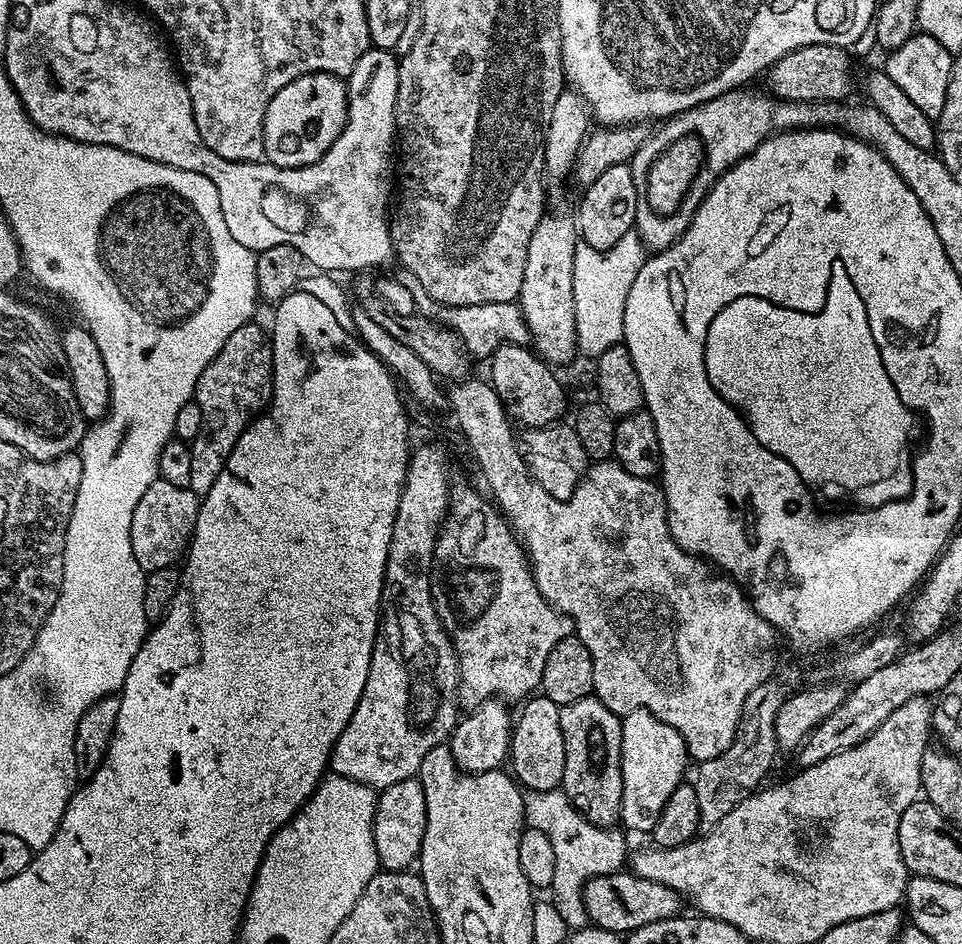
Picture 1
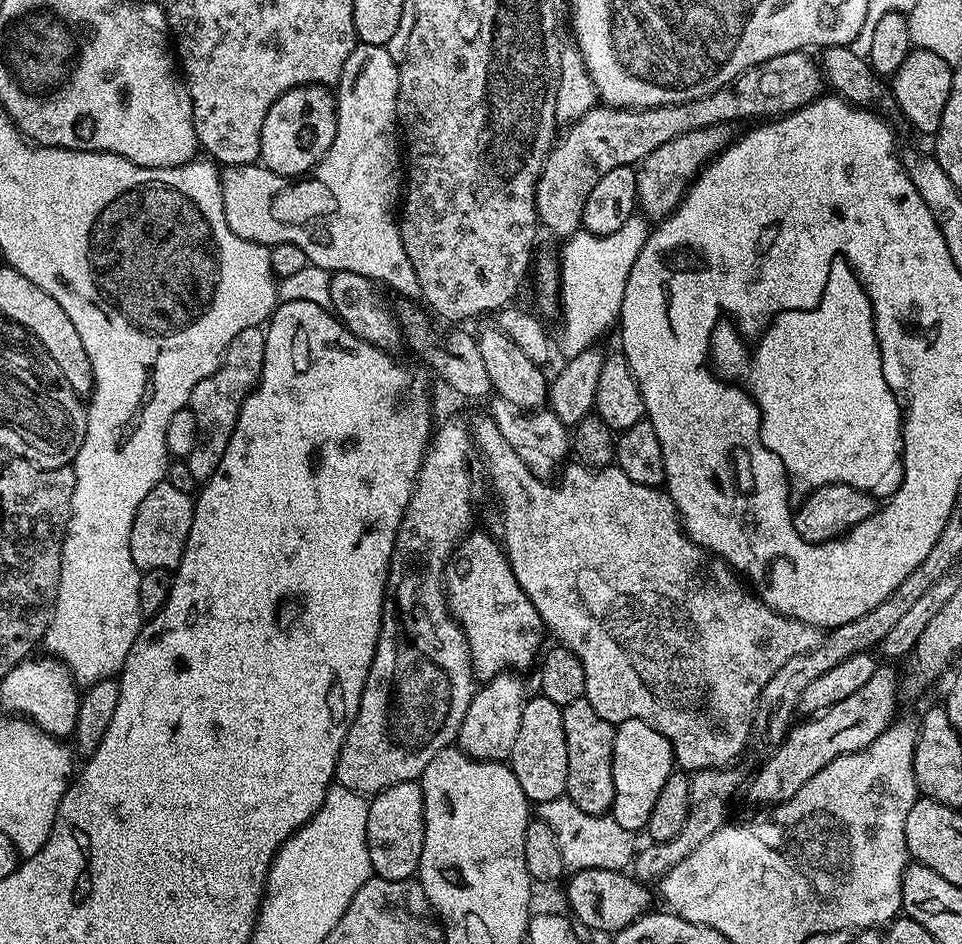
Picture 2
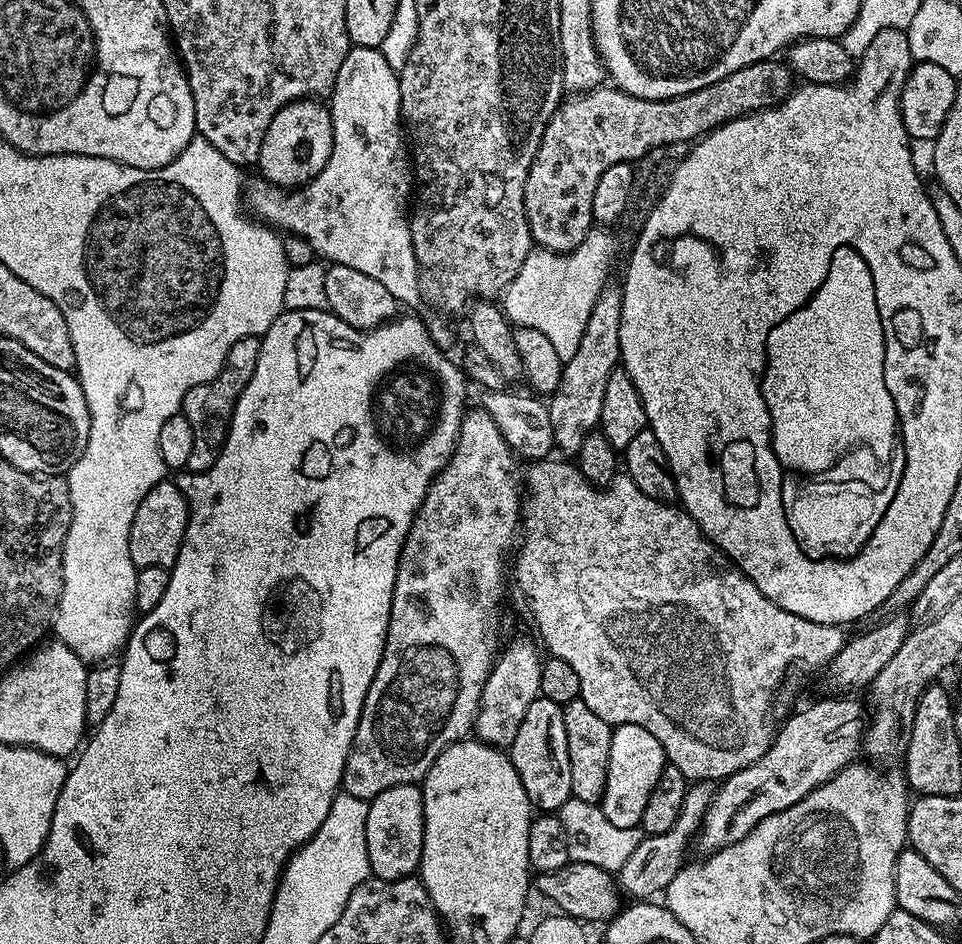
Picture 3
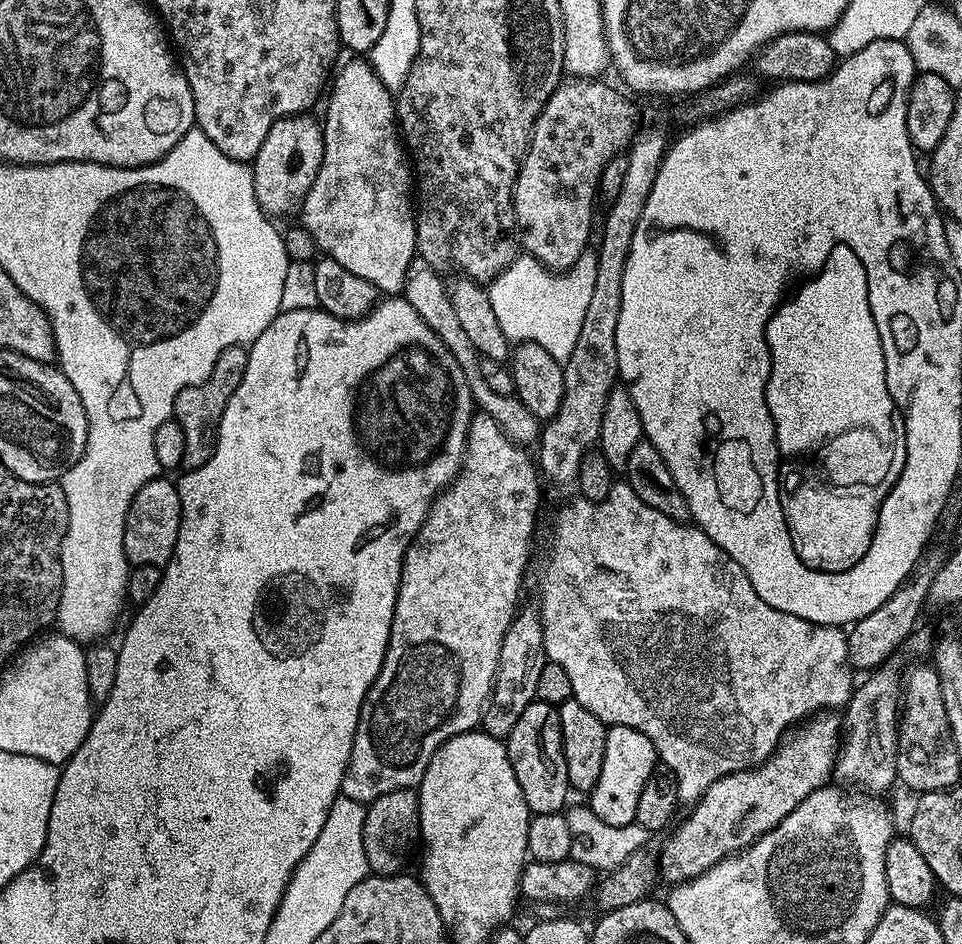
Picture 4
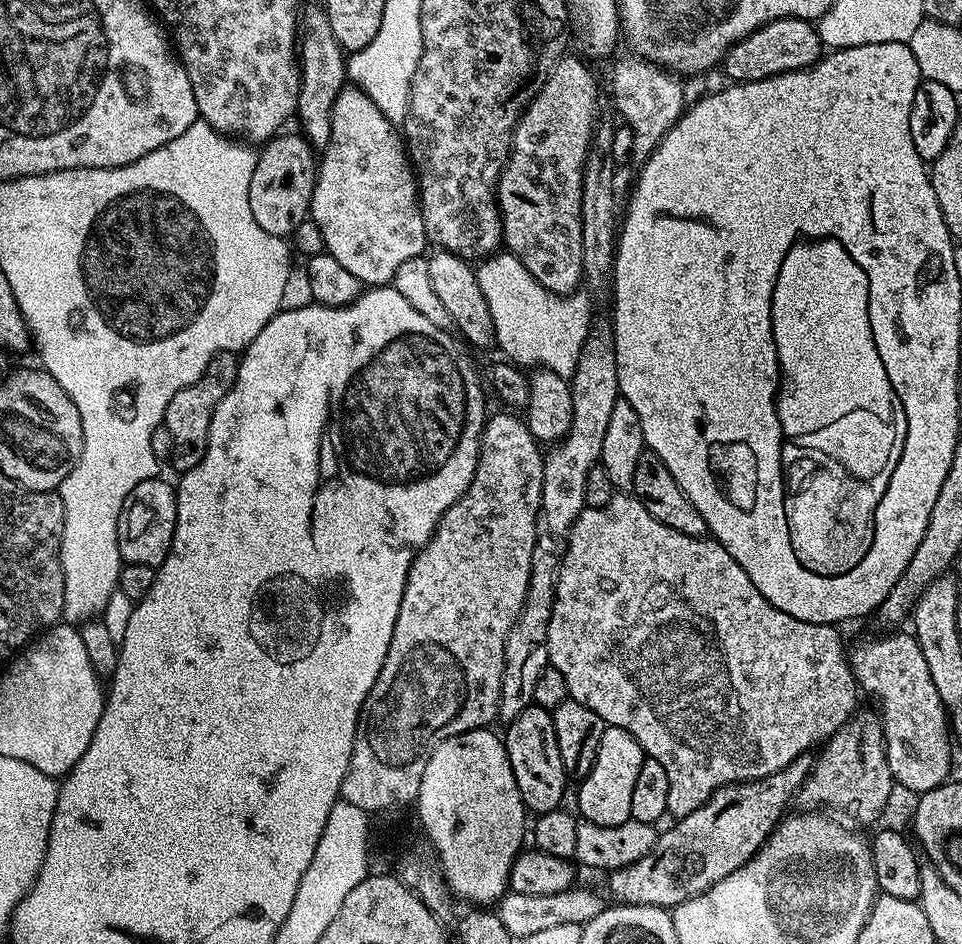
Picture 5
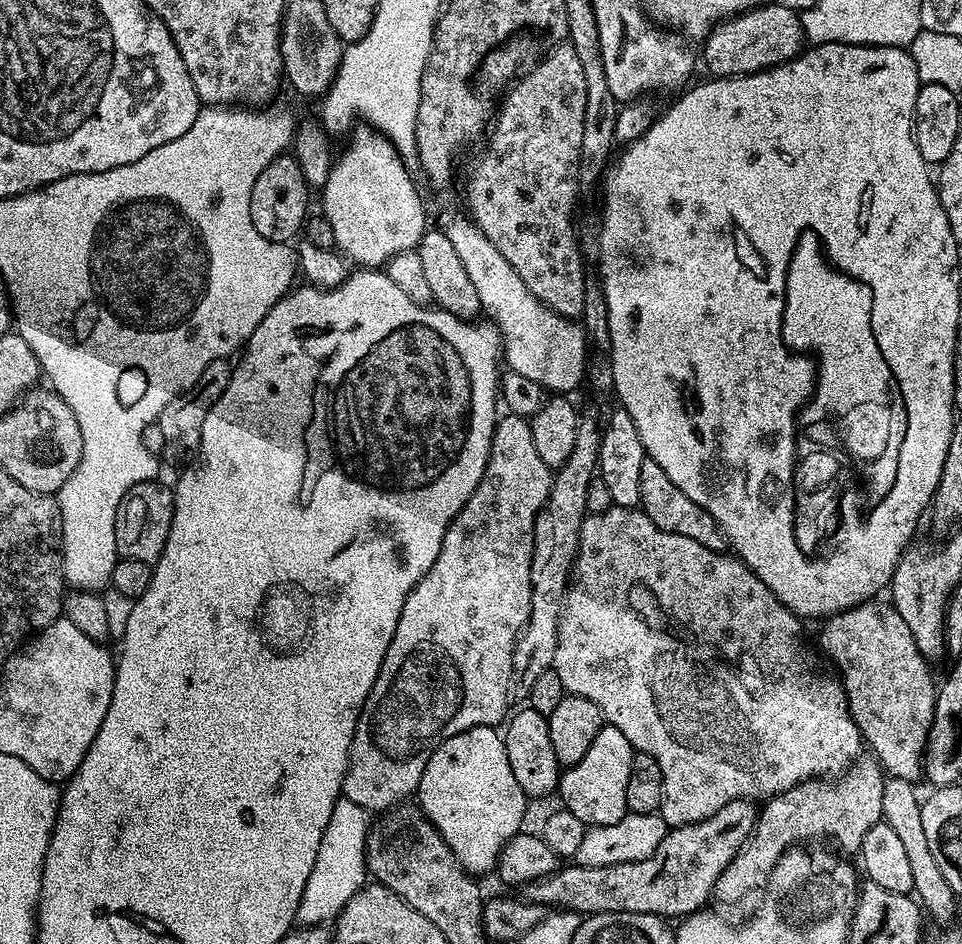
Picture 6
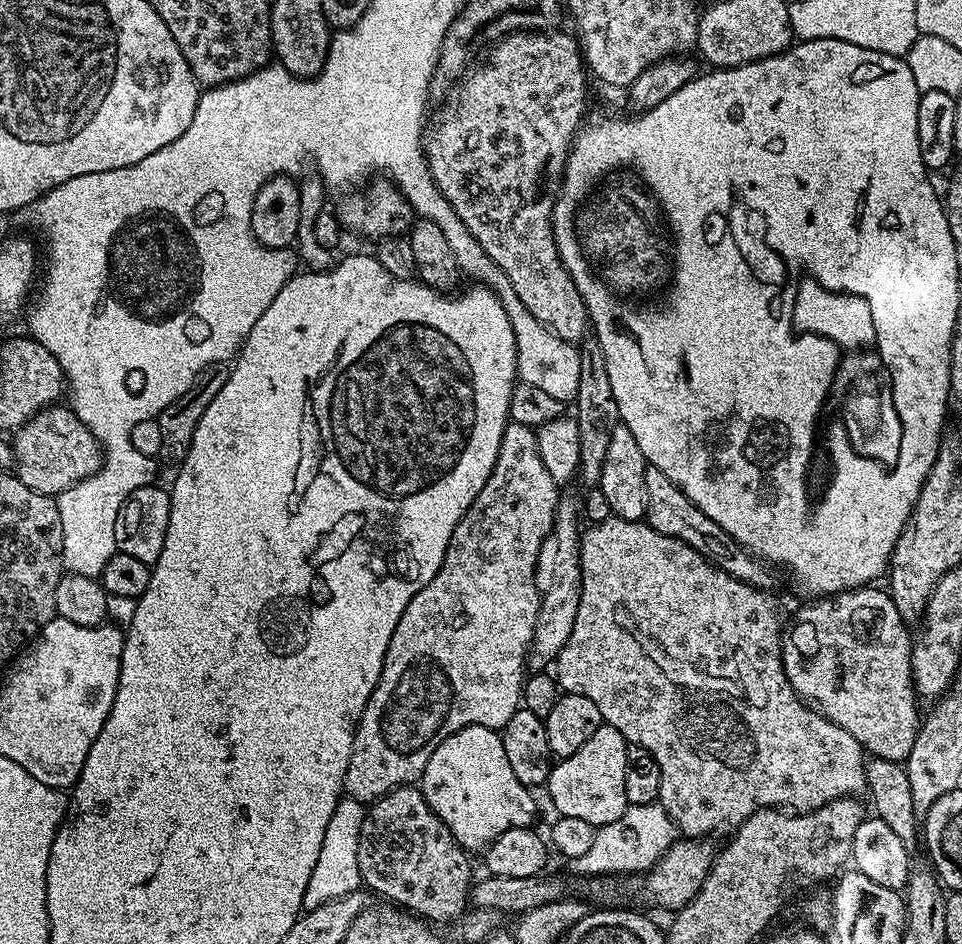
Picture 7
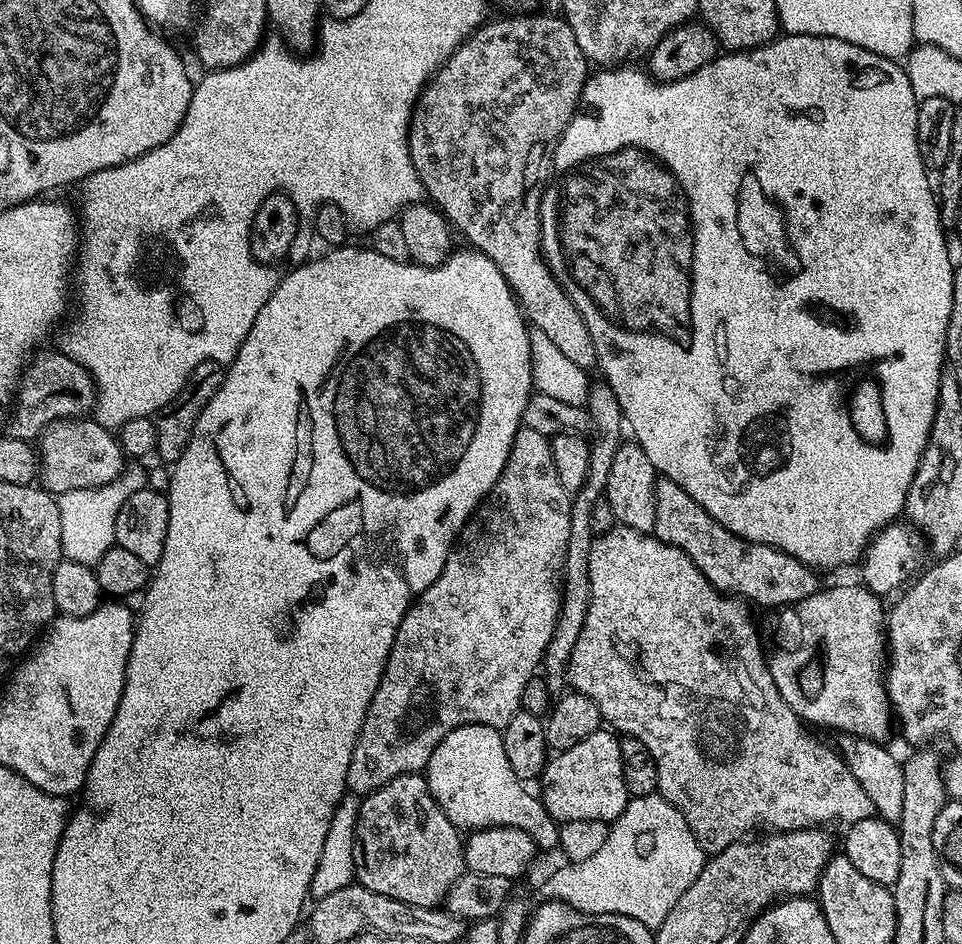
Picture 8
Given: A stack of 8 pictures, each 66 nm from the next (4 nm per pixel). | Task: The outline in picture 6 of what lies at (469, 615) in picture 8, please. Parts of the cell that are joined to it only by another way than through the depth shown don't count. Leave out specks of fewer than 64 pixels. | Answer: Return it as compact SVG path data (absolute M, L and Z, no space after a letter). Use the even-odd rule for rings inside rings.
M501 415L497 419L496 429L492 435L492 449L488 455L482 482L478 482L466 506L462 506L462 510L452 519L452 525L446 530L446 538L442 538L442 550L438 550L438 558L434 558L434 566L430 566L428 573L414 585L402 606L398 626L394 626L394 638L390 638L386 658L378 670L378 678L366 698L364 709L360 712L356 723L356 733L348 755L348 769L344 775L343 799L358 802L358 806L362 806L370 814L379 814L388 811L389 808L395 808L397 804L407 801L411 797L408 796L411 792L413 795L419 789L422 770L426 770L426 762L430 762L430 754L434 754L434 750L442 742L446 742L446 738L462 730L491 728L499 725L499 720L503 721L509 715L508 688L510 689L512 684L512 655L516 639L530 618L530 594L532 593L530 562L534 554L534 522L540 511L544 509L545 502L548 501L553 475L553 469L548 468L546 462L542 462L538 449L534 447L531 423L522 416Z

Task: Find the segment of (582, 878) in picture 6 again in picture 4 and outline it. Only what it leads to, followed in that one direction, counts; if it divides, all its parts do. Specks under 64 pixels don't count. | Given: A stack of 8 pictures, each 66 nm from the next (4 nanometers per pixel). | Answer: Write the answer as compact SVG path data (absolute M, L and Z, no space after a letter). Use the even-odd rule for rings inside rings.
M832 712L817 713L793 731L781 745L755 768L743 768L718 778L695 801L692 813L676 828L676 833L658 852L658 876L668 886L693 880L725 856L752 845L790 810L794 810L814 790L829 783L842 743L842 722Z

